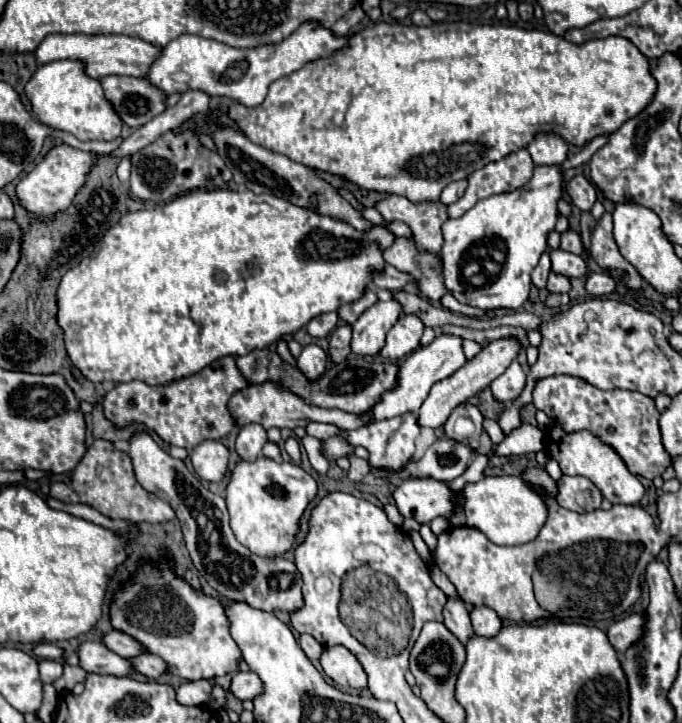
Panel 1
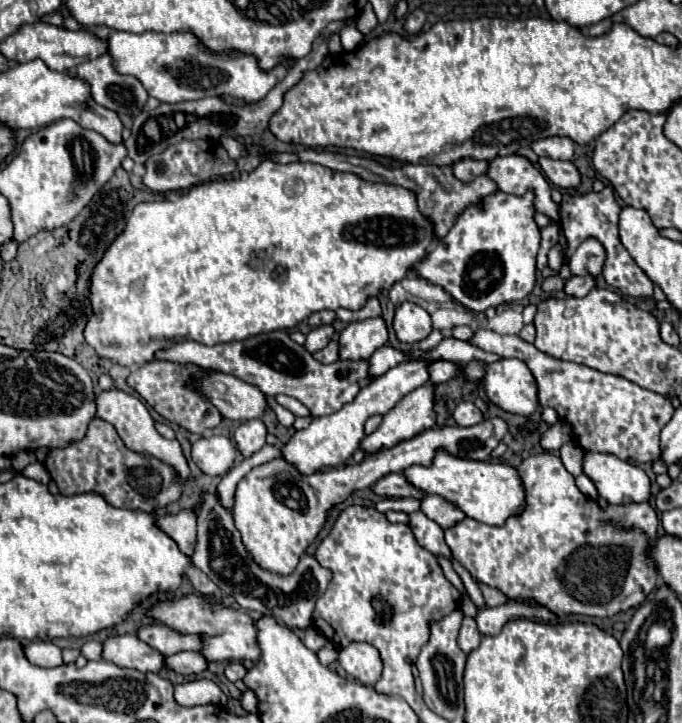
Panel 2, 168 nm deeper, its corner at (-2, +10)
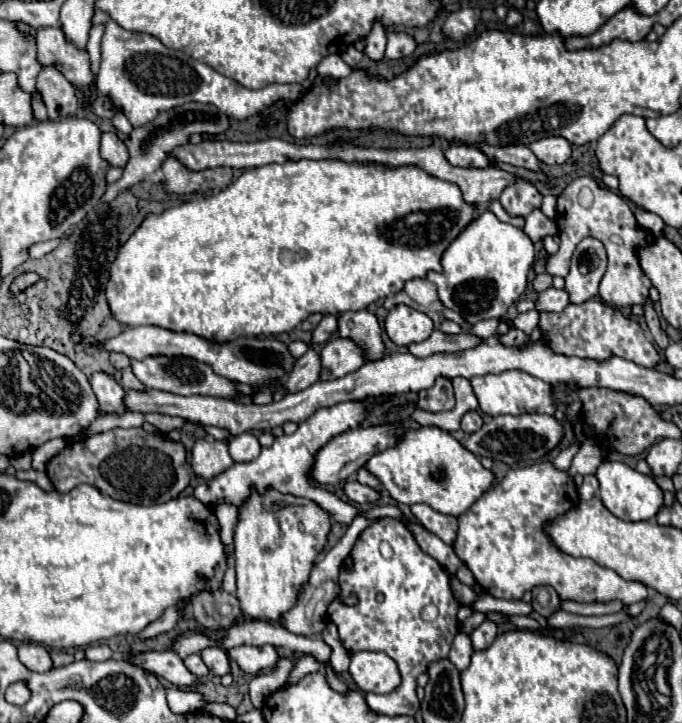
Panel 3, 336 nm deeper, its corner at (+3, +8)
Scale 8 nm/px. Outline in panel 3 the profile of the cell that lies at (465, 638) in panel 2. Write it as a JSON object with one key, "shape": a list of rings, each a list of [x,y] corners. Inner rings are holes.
{"shape":[[[458,632],[456,638],[454,638],[454,642],[452,642],[448,658],[456,664],[458,670],[464,670],[468,666],[468,662],[470,662],[472,652],[474,652],[474,648],[472,648],[470,636],[466,632]]]}

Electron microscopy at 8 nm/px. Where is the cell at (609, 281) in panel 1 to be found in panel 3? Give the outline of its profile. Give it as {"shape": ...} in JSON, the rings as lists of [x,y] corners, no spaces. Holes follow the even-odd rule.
{"shape":[[[548,288],[544,292],[540,292],[540,298],[536,302],[536,310],[548,310],[548,312],[560,312],[570,304],[570,296],[566,290],[558,290],[558,288]]]}

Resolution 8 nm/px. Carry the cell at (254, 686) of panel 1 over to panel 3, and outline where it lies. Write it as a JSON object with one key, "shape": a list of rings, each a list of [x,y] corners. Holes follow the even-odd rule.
{"shape":[[[208,648],[204,650],[204,654],[200,654],[202,660],[206,662],[206,666],[210,668],[210,672],[218,674],[218,676],[224,676],[224,674],[230,674],[230,662],[228,662],[228,656],[224,650],[220,648]]]}

